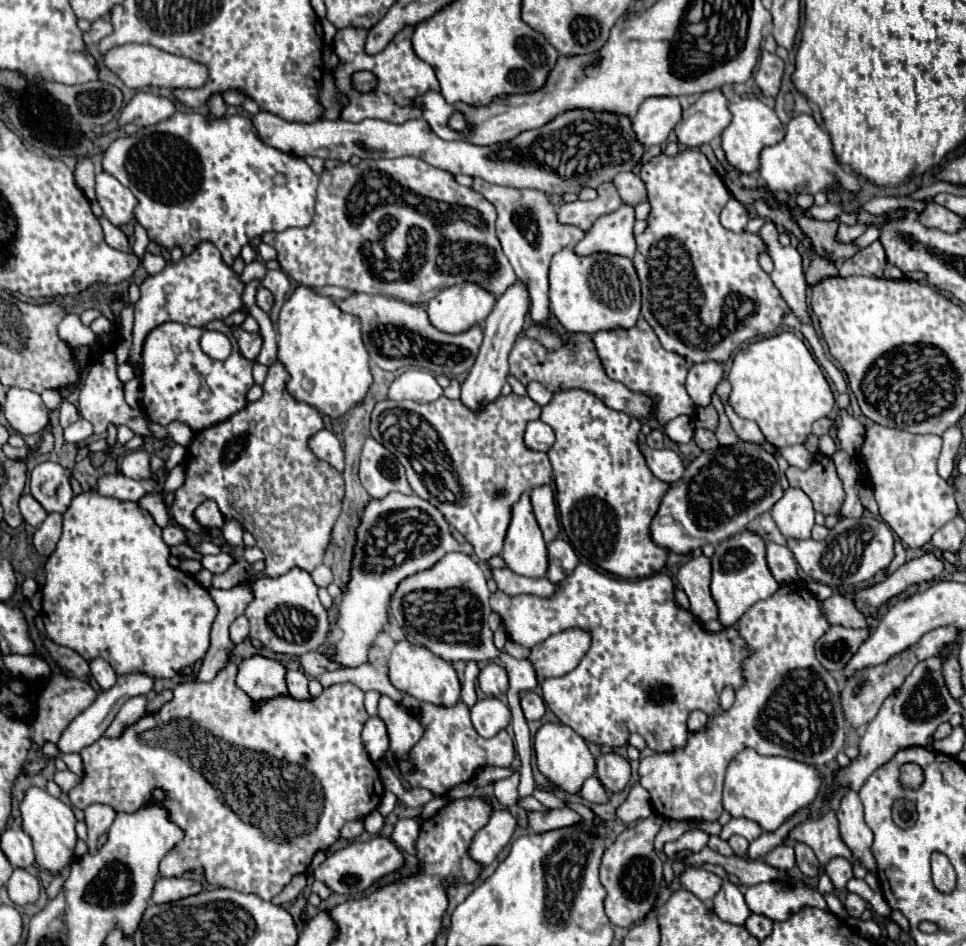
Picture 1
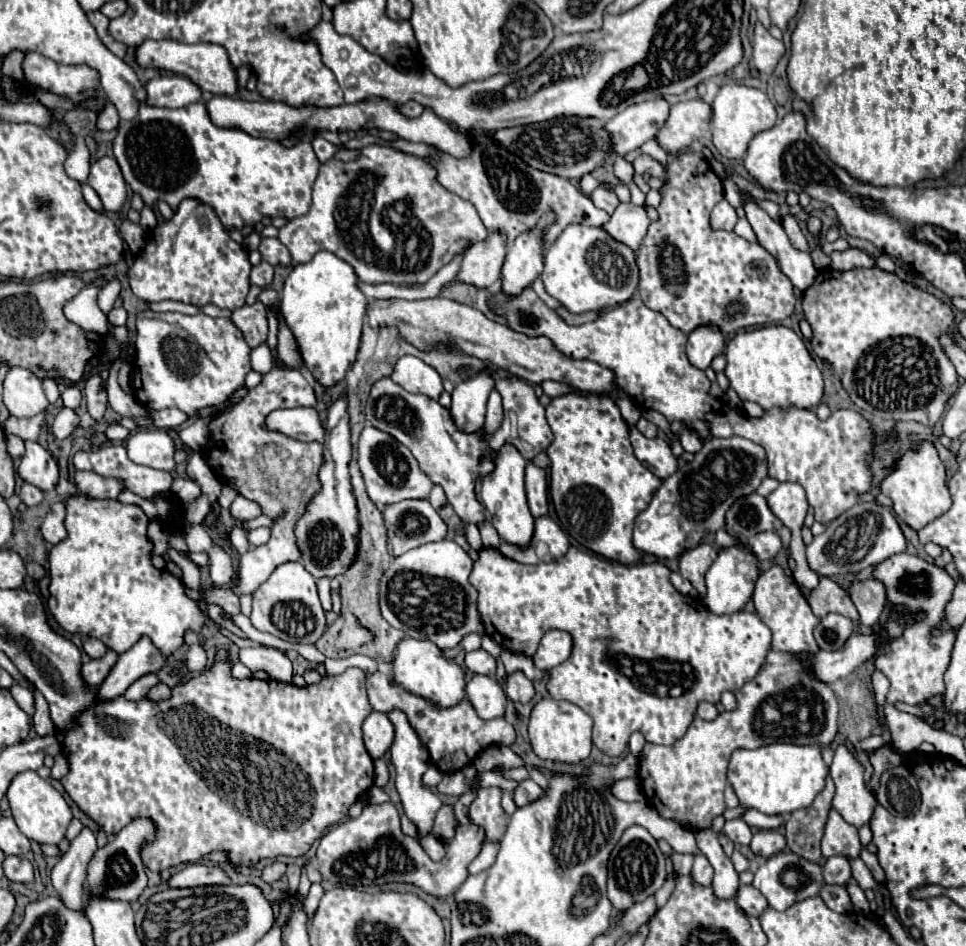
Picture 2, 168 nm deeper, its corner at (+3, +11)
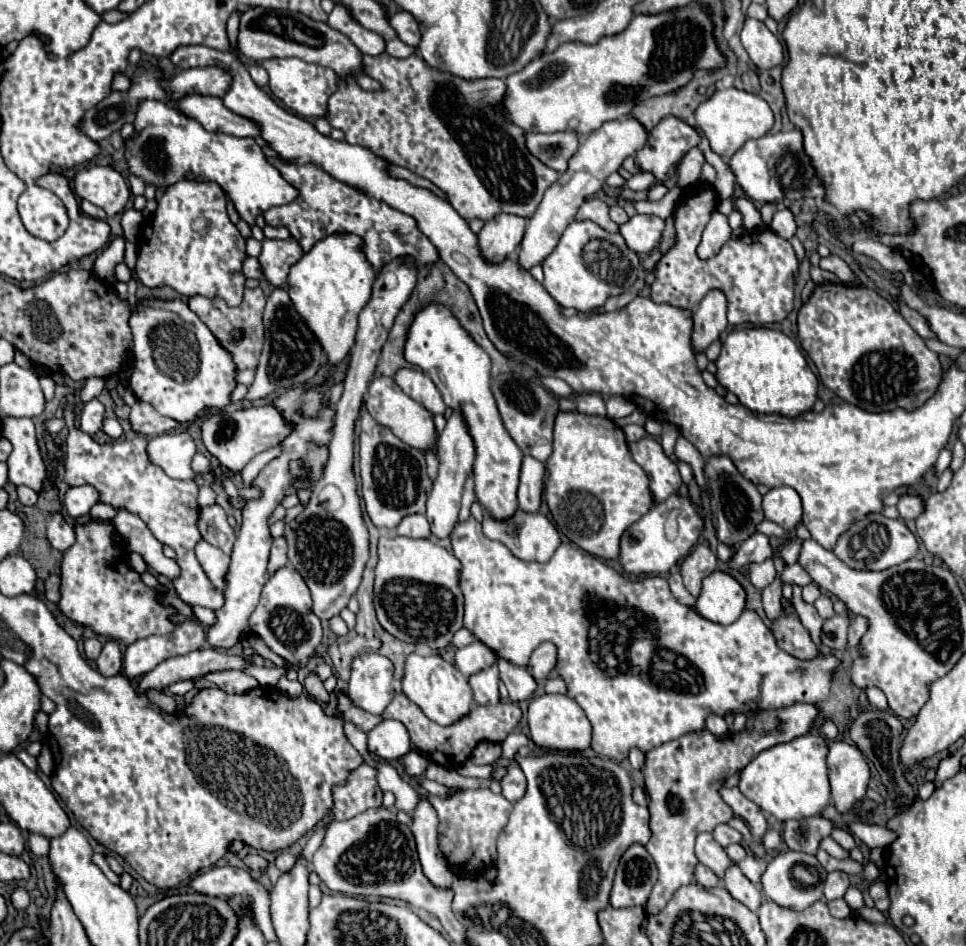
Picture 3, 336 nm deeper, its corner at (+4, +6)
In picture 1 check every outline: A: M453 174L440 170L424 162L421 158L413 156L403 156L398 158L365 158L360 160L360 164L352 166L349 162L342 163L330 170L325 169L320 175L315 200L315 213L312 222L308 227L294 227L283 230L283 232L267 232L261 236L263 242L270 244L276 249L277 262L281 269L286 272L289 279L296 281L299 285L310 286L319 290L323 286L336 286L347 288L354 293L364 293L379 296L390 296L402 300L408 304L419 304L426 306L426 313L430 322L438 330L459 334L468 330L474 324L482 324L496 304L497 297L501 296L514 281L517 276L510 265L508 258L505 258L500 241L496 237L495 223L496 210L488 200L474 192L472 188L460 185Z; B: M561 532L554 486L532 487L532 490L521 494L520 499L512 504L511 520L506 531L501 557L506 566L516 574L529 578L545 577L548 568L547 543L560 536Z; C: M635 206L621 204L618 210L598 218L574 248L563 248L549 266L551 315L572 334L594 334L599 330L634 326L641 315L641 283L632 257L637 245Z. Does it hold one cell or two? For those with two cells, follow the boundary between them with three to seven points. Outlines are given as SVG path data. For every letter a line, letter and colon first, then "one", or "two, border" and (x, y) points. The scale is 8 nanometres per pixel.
A: two, border (496, 297), (485, 286), (480, 285), (476, 281), (467, 280), (444, 287), (426, 305)
B: two, border (528, 492), (533, 516), (539, 525), (543, 538), (547, 542)
C: two, border (573, 248), (580, 255), (603, 251), (624, 255), (631, 259)

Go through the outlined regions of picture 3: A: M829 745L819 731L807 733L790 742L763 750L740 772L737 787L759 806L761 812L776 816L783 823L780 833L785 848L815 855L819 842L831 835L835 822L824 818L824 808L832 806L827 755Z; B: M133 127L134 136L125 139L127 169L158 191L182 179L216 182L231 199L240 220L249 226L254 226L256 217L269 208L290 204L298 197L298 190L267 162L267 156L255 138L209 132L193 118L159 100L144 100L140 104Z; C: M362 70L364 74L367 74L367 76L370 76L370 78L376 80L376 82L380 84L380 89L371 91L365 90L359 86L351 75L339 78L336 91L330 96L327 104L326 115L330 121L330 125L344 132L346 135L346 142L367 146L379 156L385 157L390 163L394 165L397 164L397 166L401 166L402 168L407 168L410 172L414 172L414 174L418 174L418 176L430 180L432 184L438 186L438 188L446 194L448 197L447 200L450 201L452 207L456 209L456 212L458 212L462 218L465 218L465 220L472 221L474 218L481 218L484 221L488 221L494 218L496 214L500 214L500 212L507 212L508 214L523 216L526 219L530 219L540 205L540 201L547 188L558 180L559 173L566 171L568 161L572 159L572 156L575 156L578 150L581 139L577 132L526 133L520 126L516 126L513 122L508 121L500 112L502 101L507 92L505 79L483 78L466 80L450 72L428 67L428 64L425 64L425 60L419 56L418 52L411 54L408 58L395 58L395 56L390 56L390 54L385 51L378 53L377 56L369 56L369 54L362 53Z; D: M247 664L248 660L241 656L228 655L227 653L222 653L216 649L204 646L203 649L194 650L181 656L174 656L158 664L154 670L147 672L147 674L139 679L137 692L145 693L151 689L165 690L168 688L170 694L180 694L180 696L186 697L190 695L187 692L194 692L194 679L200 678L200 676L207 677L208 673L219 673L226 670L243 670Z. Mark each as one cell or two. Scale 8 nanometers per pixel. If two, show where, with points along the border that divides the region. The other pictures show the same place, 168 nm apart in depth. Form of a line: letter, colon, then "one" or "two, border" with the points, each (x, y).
A: two, border (823, 814), (816, 814), (801, 819), (787, 819), (783, 823)
B: one
C: two, border (526, 133), (524, 143), (527, 149), (537, 159), (558, 173)
D: two, border (193, 679), (175, 681), (166, 687)

